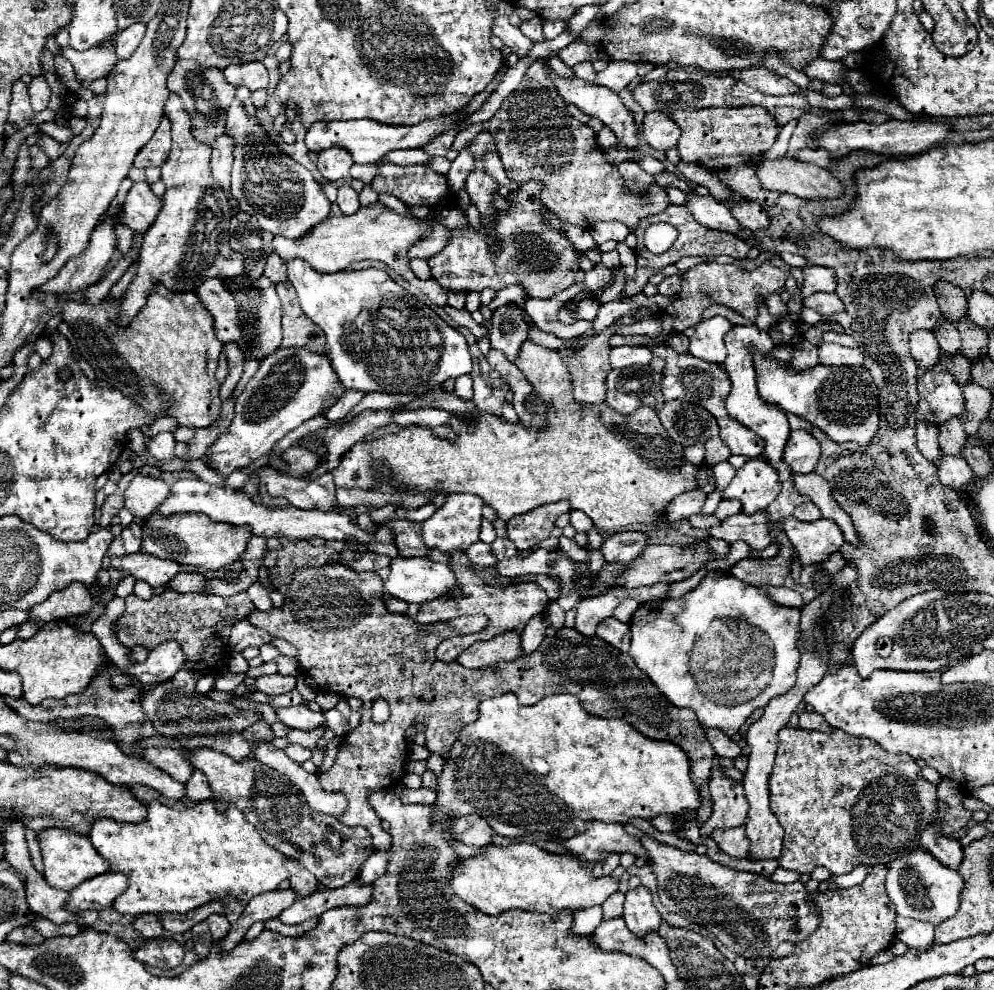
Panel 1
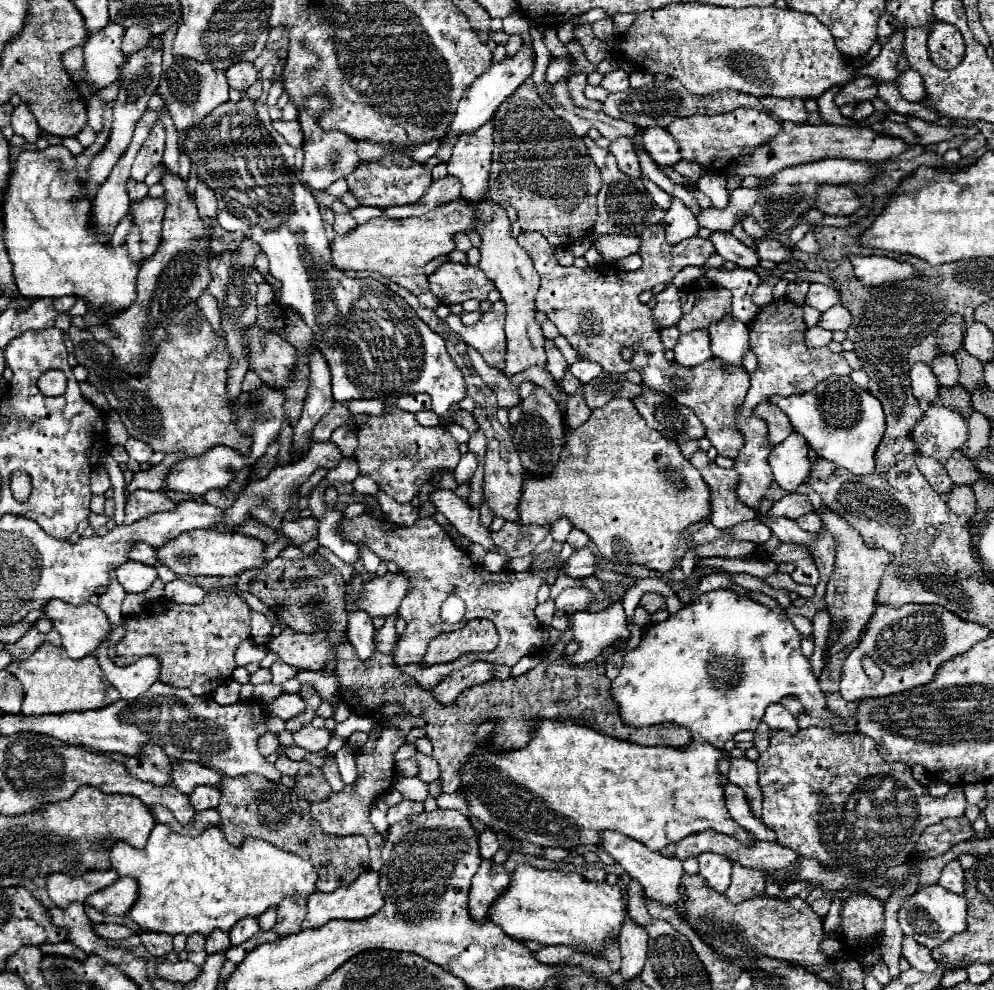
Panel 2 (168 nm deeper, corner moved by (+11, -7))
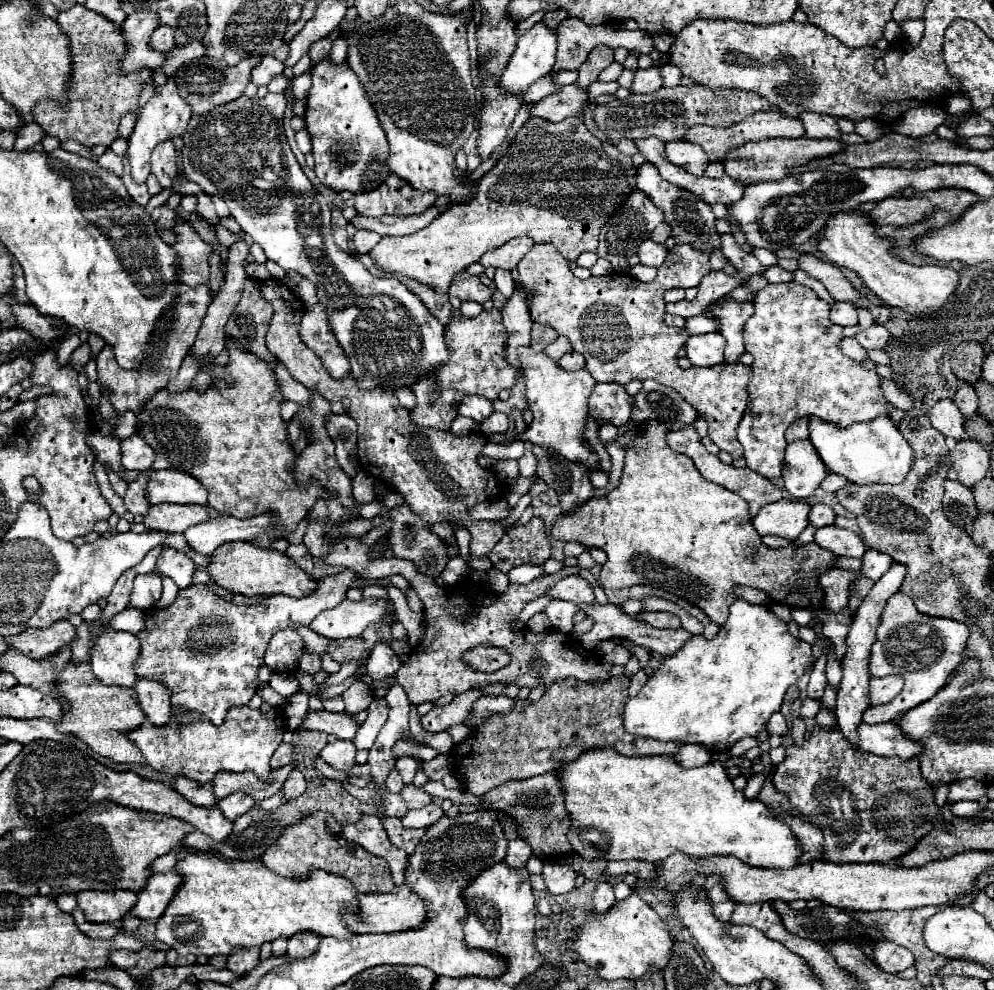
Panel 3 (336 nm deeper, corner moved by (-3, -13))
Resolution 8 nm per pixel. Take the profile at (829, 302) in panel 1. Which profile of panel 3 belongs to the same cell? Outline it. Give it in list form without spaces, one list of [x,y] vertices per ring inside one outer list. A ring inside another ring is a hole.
[[[872,324],[870,328],[864,328],[864,330],[856,336],[856,340],[858,340],[866,350],[870,350],[870,348],[882,350],[884,344],[886,344],[886,340],[888,340],[888,336],[890,336],[890,332],[888,332],[884,326]]]

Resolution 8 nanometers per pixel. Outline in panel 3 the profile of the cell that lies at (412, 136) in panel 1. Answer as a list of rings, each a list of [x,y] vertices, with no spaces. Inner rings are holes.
[[[544,24],[530,28],[520,40],[498,80],[504,92],[524,96],[528,88],[546,76],[556,62],[556,36]]]

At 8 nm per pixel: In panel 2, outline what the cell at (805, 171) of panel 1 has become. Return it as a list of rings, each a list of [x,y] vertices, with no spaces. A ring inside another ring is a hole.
[[[820,186],[816,196],[816,208],[824,214],[850,216],[862,208],[862,200],[856,190],[848,186]]]

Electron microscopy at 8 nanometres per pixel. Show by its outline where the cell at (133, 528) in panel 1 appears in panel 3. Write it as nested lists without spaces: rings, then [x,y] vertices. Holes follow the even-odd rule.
[[[164,548],[156,562],[156,572],[162,576],[170,576],[180,588],[190,586],[194,570],[196,570],[196,564],[186,554],[174,548]]]

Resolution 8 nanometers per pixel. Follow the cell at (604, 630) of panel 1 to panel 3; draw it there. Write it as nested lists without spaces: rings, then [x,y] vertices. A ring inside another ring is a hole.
[[[638,670],[638,672],[630,678],[628,694],[630,694],[630,696],[636,696],[636,694],[638,694],[638,690],[644,686],[644,682],[646,682],[646,672],[644,672],[644,670]]]

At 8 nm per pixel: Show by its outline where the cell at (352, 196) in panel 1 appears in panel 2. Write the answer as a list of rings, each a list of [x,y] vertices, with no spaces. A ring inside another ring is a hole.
[[[336,214],[334,218],[336,218],[336,220],[334,220],[334,230],[336,230],[338,236],[344,236],[344,234],[352,232],[352,230],[358,226],[356,220],[354,220],[350,214]]]

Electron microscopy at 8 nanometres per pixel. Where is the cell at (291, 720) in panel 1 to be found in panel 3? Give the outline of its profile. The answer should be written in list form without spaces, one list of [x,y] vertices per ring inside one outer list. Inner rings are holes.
[[[334,740],[326,744],[320,752],[320,758],[338,770],[348,770],[356,762],[354,756],[356,756],[356,748],[350,740]]]

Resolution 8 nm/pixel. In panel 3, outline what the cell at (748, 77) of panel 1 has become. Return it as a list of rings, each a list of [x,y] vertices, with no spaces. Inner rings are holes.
[[[802,112],[798,118],[802,120],[808,138],[840,138],[840,130],[832,116],[818,112]]]

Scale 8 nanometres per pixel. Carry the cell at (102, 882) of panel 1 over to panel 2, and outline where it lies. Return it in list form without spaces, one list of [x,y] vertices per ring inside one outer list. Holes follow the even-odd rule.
[[[120,878],[108,890],[100,890],[92,894],[92,898],[88,898],[86,904],[92,904],[104,916],[118,916],[118,914],[126,914],[132,908],[132,902],[136,902],[136,894],[138,894],[136,880]]]

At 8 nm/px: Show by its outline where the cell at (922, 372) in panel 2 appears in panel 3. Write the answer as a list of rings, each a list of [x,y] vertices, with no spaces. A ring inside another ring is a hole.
[[[950,398],[938,400],[930,410],[930,420],[932,420],[932,426],[936,430],[940,430],[944,436],[950,436],[954,440],[966,438],[966,432],[962,428],[964,416],[958,410],[958,406],[954,404],[954,400],[950,400]]]

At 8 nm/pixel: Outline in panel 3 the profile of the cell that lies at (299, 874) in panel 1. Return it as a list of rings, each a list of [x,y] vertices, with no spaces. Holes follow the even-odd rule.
[[[298,932],[288,938],[288,956],[290,958],[306,958],[318,948],[318,934],[314,932]]]

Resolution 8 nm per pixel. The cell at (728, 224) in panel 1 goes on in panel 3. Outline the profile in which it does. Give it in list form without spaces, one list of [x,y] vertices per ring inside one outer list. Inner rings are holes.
[[[768,266],[766,272],[762,272],[762,276],[764,276],[768,282],[790,282],[790,280],[792,280],[792,272],[786,272],[786,270],[780,268],[780,266]]]

